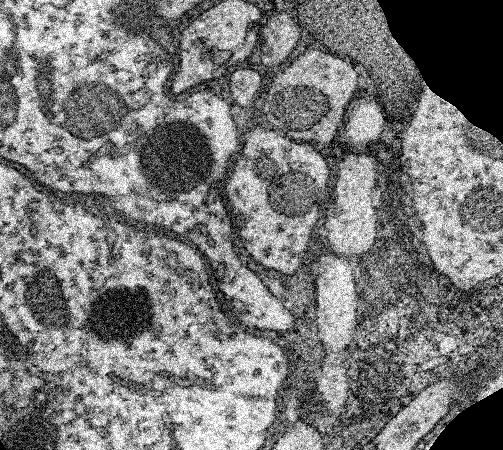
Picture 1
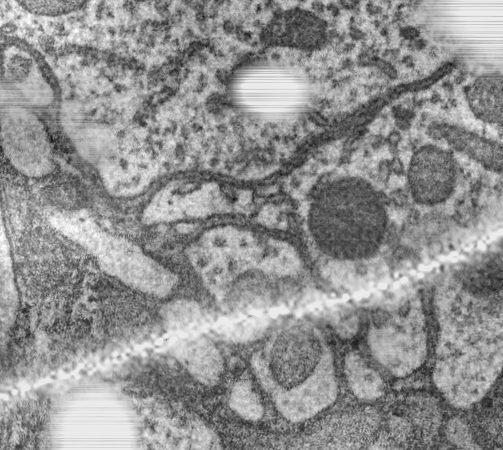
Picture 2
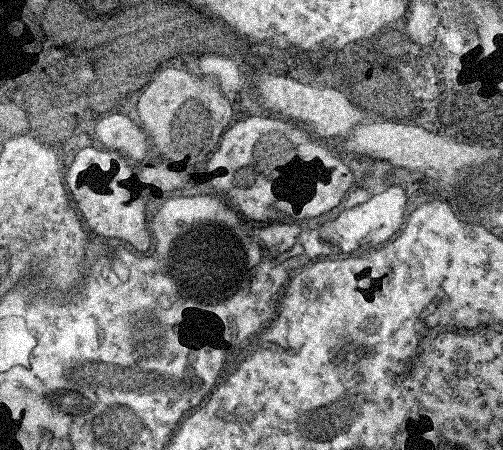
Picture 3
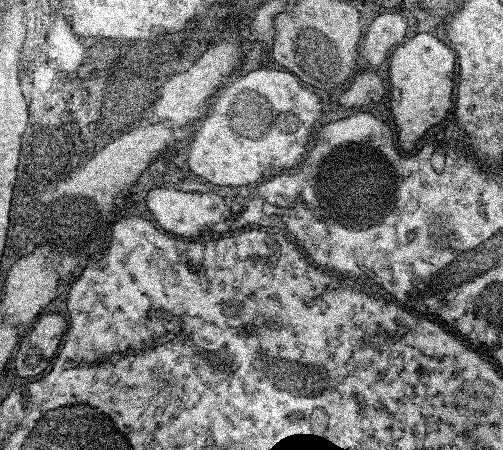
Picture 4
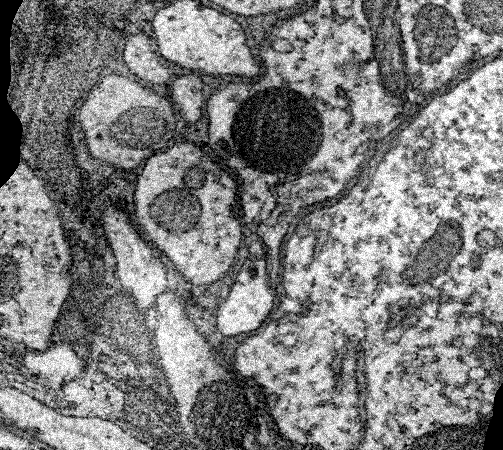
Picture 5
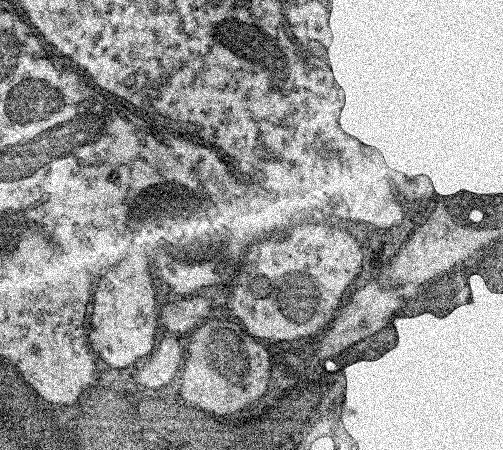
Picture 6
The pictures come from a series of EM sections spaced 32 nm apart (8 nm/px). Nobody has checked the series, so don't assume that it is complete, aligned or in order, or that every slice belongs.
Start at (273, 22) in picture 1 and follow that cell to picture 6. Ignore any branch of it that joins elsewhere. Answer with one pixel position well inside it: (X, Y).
(168, 360)

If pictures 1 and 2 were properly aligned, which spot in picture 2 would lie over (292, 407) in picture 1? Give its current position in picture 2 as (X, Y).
(76, 175)

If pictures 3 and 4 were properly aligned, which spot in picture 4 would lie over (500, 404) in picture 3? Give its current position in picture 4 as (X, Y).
(142, 431)

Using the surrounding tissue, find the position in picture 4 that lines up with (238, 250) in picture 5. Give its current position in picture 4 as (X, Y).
(230, 187)

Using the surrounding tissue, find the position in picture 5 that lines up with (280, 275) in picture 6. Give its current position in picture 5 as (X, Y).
(200, 201)

